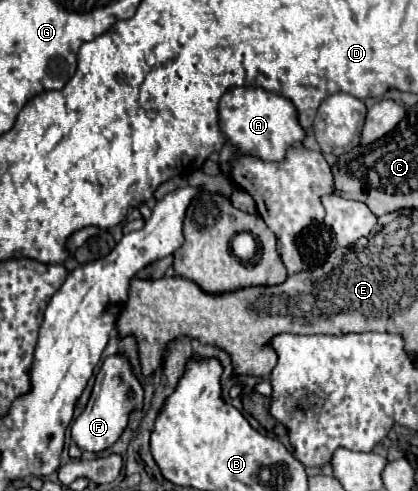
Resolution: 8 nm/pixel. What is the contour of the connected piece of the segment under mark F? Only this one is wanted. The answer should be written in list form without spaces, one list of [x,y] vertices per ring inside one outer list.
[[[116,352],[112,356],[108,356],[100,368],[100,372],[96,374],[96,382],[94,382],[94,390],[92,396],[88,400],[88,406],[84,408],[84,412],[72,422],[72,440],[88,452],[102,452],[106,448],[110,448],[126,430],[128,426],[128,418],[132,410],[142,410],[144,406],[144,390],[142,384],[138,382],[138,378],[132,372],[132,364],[130,358],[124,356],[122,352]]]

